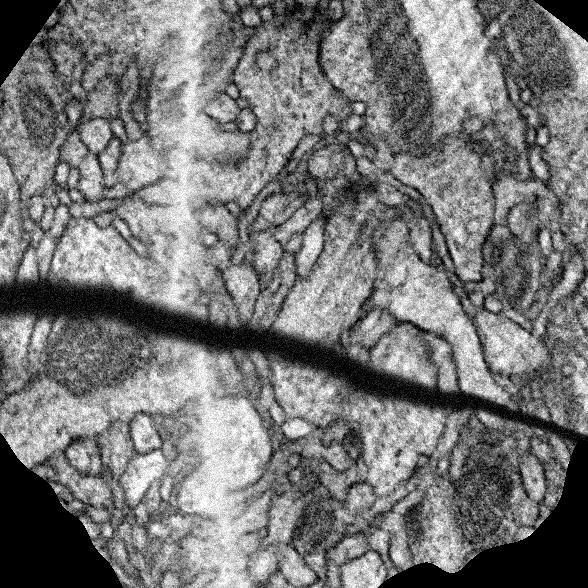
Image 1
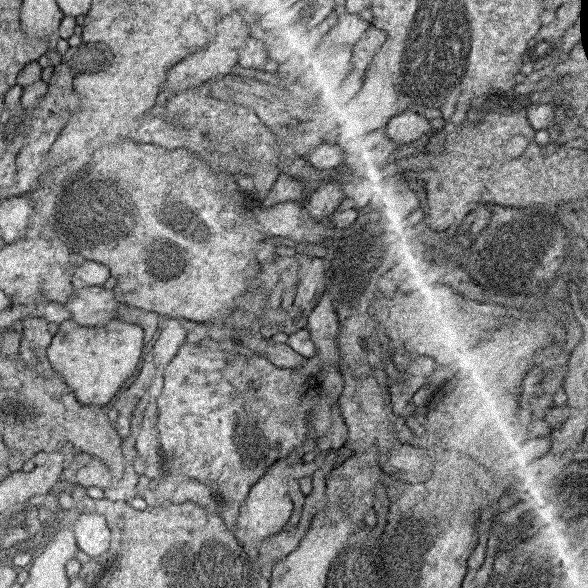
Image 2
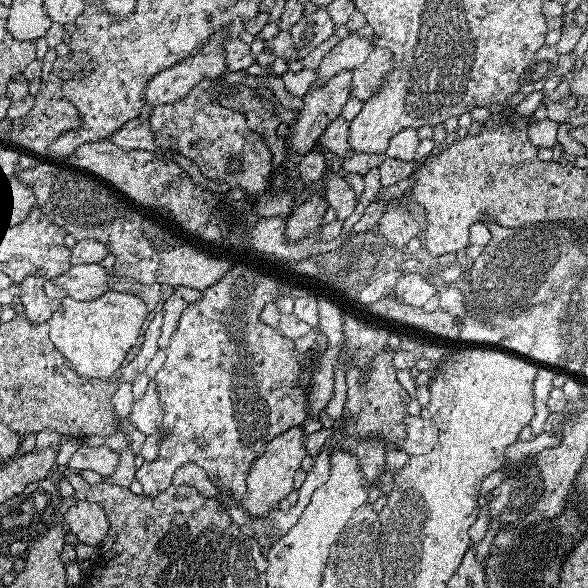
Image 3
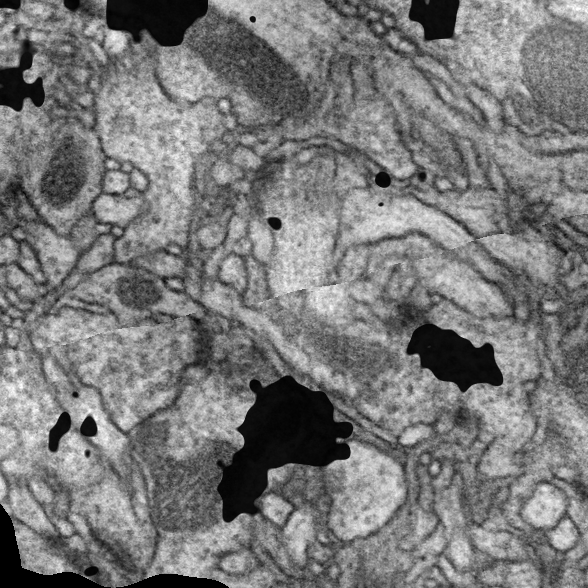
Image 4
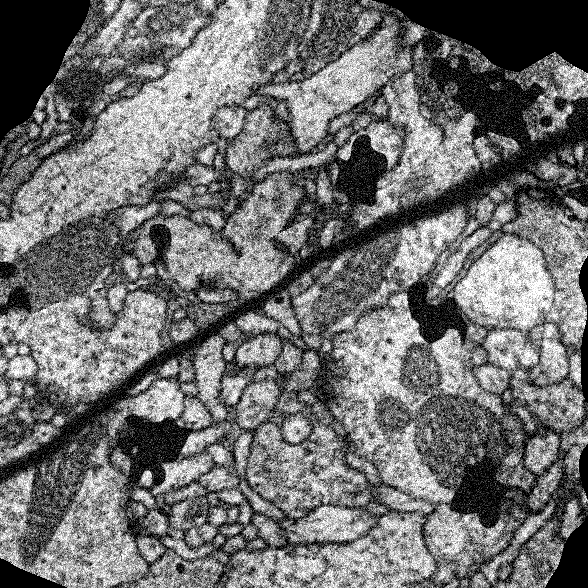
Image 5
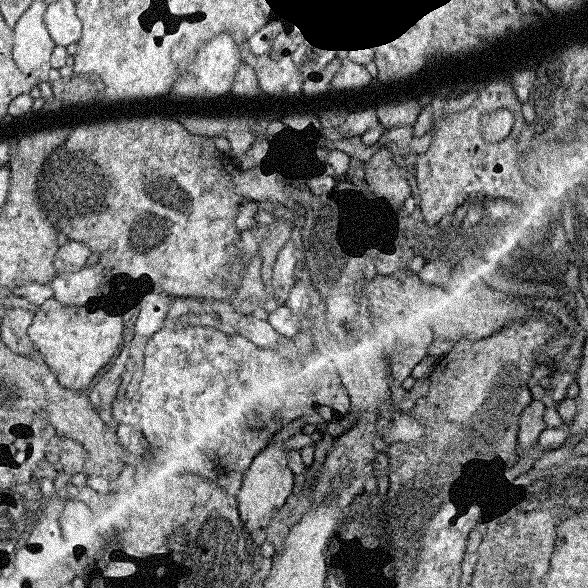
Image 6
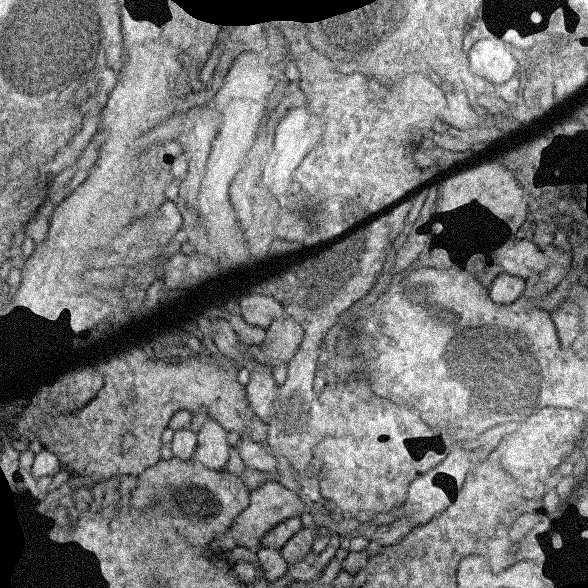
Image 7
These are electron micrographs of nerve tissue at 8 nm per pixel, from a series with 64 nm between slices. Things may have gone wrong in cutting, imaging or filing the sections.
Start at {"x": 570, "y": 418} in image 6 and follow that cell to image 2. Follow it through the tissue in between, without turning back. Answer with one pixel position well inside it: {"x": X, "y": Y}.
{"x": 556, "y": 418}

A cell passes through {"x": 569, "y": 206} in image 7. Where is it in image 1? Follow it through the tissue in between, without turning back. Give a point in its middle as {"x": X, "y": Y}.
{"x": 184, "y": 525}

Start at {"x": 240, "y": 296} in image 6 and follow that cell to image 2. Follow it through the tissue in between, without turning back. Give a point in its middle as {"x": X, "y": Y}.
{"x": 278, "y": 322}

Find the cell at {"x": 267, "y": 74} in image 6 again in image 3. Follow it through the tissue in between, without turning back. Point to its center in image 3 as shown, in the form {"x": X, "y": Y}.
{"x": 282, "y": 45}

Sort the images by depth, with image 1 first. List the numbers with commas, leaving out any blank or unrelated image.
1, 4, 7, 5, 3, 2, 6

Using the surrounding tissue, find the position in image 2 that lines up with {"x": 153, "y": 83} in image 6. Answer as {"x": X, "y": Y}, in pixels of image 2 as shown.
{"x": 161, "y": 54}

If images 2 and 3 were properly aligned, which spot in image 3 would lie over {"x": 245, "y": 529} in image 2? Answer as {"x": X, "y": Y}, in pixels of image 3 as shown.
{"x": 244, "y": 509}

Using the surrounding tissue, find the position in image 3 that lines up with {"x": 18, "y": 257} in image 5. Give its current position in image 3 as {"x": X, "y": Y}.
{"x": 557, "y": 261}

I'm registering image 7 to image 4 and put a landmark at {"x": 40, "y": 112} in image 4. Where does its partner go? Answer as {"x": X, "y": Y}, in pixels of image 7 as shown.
{"x": 127, "y": 535}

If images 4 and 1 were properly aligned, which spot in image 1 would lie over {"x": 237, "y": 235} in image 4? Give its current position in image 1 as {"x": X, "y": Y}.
{"x": 293, "y": 229}

